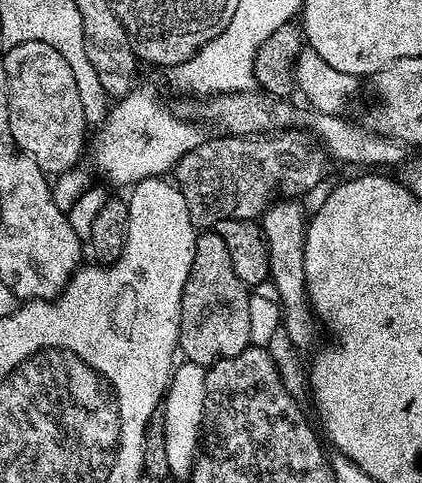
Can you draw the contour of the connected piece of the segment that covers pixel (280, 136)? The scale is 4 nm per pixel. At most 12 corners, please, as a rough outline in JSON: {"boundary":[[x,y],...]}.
{"boundary":[[296,129],[220,134],[173,172],[196,228],[306,195],[329,156]]}

